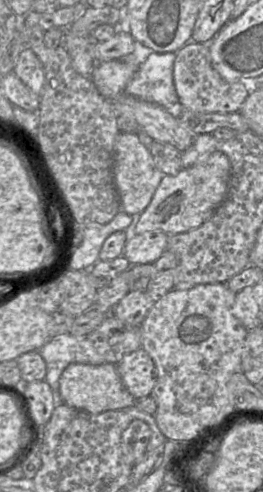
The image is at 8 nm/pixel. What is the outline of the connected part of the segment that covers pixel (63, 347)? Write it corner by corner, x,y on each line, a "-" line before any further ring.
61,334
54,336
46,342
39,352
46,364
46,375
44,381
56,392
56,397
60,376
69,364
82,363
101,365
107,363
105,358
98,353
87,337
83,335

